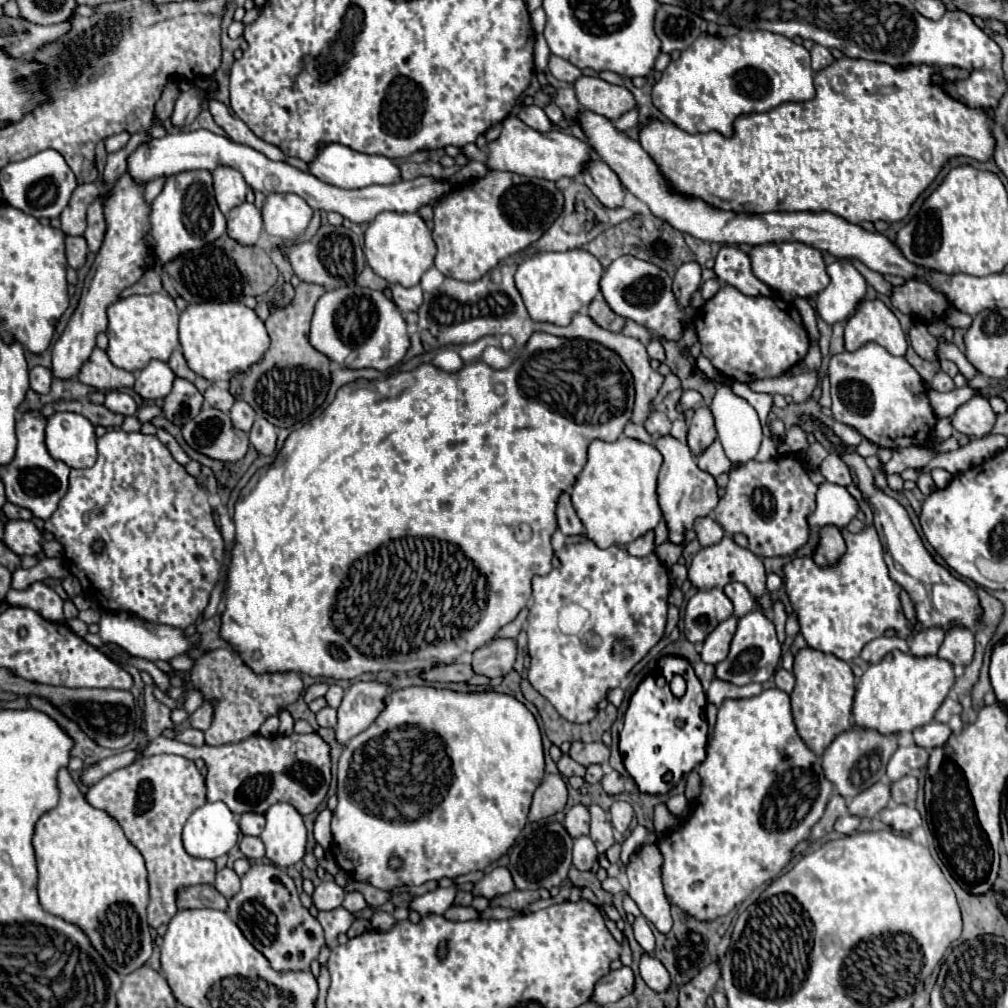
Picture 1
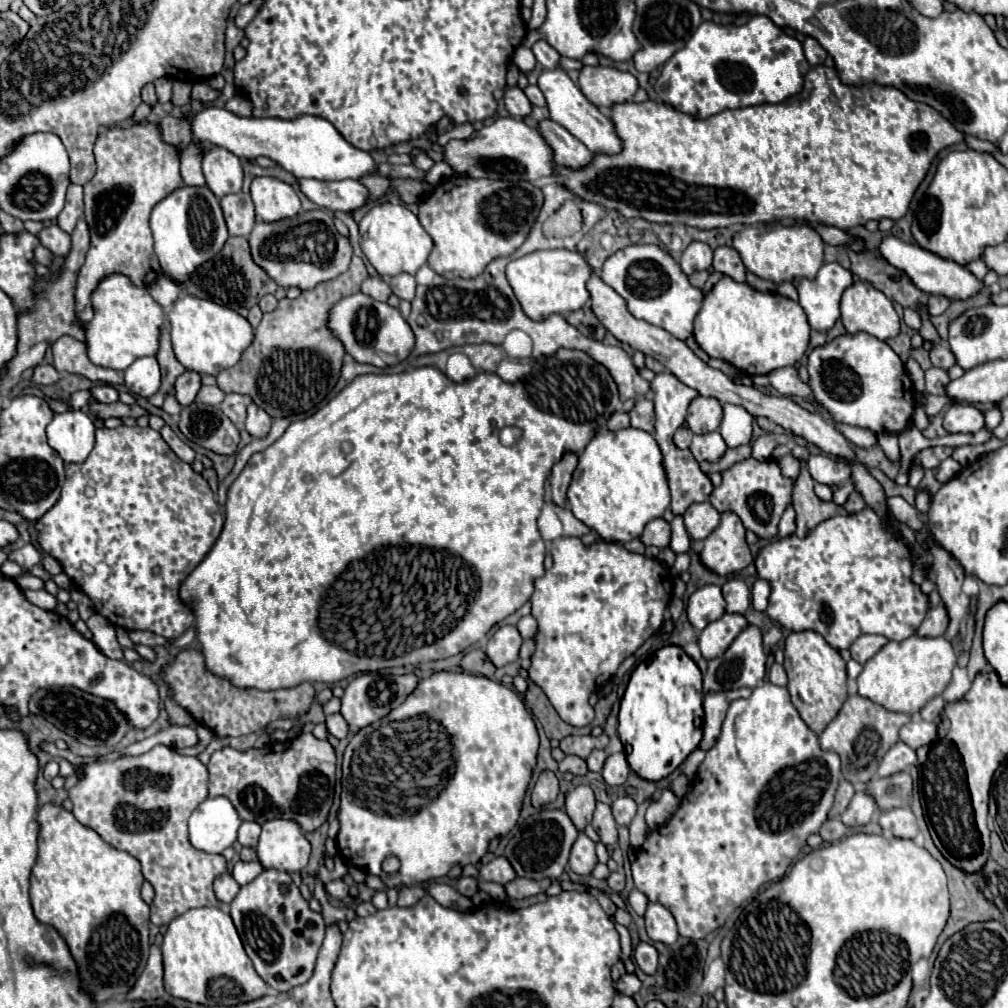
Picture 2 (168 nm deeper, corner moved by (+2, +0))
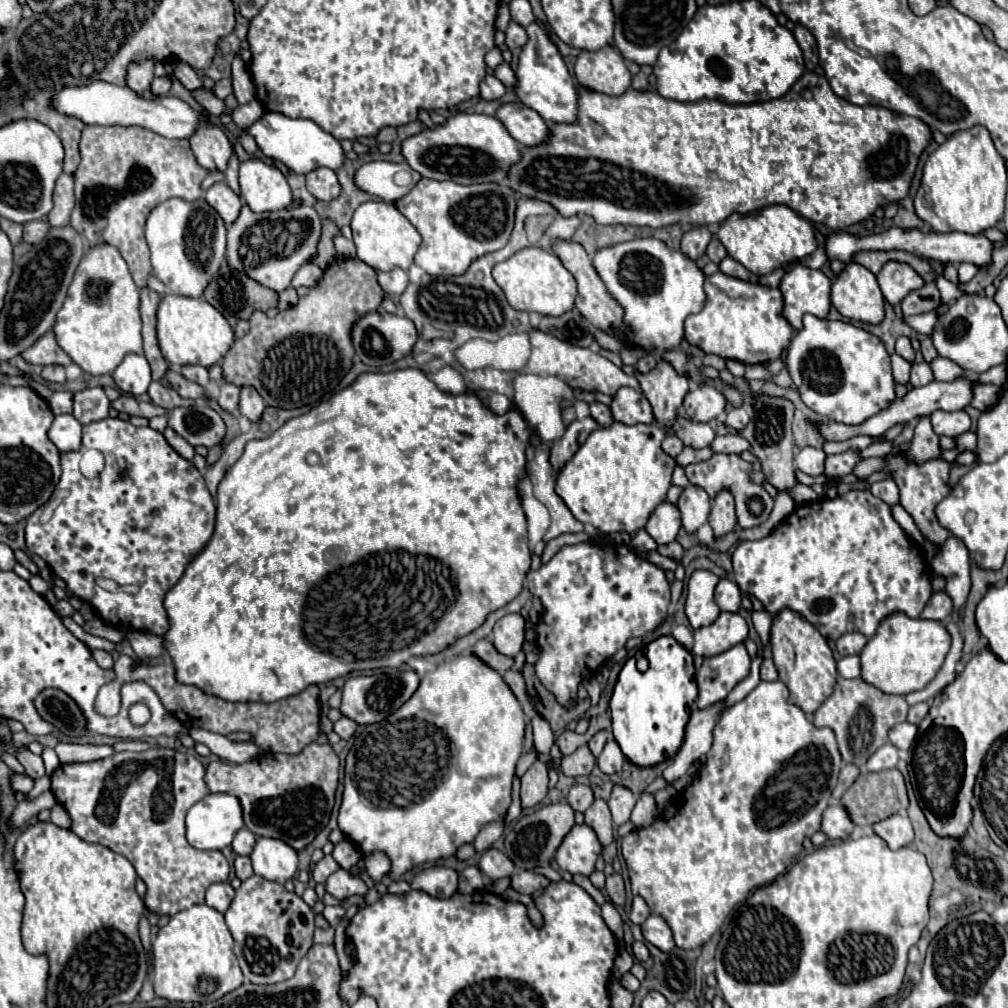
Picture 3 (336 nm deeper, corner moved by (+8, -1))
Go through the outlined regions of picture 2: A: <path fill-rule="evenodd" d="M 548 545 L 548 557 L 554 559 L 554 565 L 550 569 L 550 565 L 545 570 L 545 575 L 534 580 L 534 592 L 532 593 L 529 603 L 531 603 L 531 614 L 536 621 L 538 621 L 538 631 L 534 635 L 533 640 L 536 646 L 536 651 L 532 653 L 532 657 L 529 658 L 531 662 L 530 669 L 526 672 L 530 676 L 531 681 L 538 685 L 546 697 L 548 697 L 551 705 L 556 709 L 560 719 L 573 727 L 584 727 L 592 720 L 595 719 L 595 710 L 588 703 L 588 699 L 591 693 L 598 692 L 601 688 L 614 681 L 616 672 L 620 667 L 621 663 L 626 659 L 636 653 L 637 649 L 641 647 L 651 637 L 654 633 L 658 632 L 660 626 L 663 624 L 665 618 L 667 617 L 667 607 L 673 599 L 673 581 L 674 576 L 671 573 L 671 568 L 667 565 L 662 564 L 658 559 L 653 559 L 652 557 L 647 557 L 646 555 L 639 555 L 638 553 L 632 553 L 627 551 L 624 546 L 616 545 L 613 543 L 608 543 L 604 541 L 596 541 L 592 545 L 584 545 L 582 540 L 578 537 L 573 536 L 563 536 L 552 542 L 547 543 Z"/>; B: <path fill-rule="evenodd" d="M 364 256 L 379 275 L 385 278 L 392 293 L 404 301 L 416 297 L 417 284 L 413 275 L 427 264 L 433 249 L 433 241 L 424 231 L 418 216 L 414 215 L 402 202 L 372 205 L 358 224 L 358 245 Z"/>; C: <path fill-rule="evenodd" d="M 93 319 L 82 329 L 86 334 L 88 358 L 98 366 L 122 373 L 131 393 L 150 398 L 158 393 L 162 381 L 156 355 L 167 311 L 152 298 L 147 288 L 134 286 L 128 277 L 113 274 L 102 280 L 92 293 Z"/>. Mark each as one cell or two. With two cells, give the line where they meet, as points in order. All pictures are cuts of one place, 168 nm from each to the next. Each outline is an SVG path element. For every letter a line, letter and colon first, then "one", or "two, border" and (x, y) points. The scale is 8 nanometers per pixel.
A: one
B: two, border (412, 275), (409, 273), (399, 273), (385, 278)
C: two, border (155, 356), (139, 356), (121, 372)

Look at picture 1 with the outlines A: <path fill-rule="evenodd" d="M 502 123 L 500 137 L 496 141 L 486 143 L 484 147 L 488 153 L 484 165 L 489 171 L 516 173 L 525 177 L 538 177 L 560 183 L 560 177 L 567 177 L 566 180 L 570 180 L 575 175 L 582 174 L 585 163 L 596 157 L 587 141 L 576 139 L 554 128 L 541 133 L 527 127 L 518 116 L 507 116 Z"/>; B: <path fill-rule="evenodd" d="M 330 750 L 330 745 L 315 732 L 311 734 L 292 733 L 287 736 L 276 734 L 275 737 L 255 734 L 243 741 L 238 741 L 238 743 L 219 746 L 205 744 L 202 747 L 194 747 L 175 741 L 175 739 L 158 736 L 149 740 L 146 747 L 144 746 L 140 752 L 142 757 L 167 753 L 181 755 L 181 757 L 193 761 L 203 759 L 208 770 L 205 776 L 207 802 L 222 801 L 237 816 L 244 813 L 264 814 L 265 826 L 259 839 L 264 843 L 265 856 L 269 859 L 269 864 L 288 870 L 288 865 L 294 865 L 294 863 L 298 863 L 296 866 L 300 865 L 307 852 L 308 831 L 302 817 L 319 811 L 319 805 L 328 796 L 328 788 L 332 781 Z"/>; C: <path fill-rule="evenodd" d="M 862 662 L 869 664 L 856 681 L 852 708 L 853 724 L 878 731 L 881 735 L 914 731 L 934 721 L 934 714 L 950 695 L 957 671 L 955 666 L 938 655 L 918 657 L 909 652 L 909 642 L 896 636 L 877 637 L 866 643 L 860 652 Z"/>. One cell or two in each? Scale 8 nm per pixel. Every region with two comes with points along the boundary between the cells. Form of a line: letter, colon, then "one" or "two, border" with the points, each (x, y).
A: one
B: two, border (265, 814), (275, 802), (287, 802), (299, 814), (303, 815)
C: two, border (908, 652), (899, 649), (890, 650), (878, 662), (869, 664)

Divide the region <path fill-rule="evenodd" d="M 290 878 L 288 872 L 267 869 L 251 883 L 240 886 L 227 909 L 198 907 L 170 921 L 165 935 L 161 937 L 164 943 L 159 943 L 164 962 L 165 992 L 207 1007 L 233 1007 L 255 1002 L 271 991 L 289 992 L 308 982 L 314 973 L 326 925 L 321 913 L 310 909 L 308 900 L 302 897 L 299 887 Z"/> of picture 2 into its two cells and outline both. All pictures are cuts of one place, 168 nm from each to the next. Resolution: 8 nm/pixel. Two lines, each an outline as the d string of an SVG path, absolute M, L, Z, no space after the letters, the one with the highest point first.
M267 869L251 883L240 886L235 899L227 905L254 970L274 993L289 992L312 978L325 938L321 913L310 909L308 900L290 878L288 872Z
M219 906L189 909L170 921L167 926L165 935L161 937L164 943L160 942L159 945L164 962L164 990L172 997L207 1007L233 1007L240 1006L242 1003L255 1002L271 992L269 985L254 970L252 960L246 954L228 909Z

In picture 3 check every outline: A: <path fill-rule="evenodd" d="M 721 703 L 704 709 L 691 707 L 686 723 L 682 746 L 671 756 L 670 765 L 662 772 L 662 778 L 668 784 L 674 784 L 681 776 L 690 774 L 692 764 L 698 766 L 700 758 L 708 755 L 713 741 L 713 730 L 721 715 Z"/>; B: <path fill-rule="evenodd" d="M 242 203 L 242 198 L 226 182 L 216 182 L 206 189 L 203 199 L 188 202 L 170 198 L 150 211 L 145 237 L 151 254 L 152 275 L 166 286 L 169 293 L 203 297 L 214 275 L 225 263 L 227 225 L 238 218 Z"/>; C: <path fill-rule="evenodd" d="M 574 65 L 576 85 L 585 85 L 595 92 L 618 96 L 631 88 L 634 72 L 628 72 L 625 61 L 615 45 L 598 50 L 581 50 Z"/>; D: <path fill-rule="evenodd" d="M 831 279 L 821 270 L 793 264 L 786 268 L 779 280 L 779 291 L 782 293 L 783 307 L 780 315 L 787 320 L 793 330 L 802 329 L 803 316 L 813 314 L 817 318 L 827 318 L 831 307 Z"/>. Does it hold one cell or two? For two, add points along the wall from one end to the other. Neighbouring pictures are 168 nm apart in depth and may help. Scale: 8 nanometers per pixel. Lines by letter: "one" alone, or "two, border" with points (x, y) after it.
A: one
B: two, border (203, 198), (216, 212), (226, 225)
C: one
D: one

